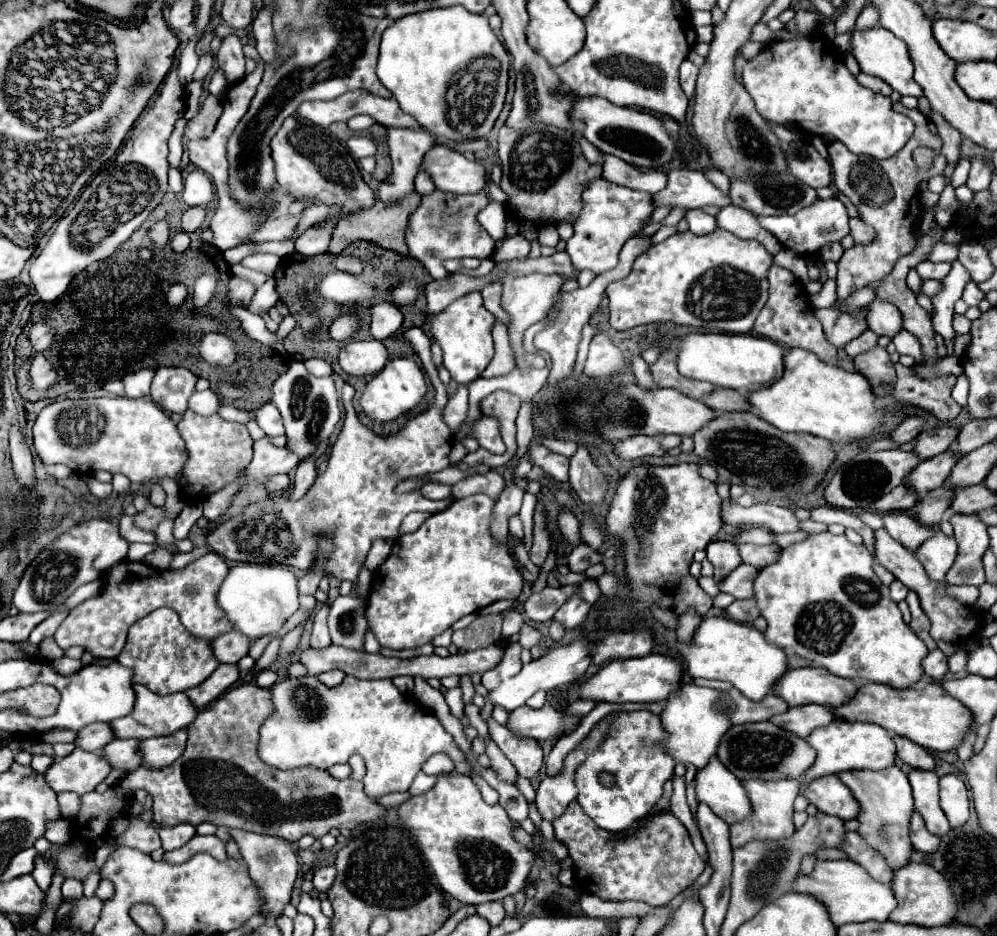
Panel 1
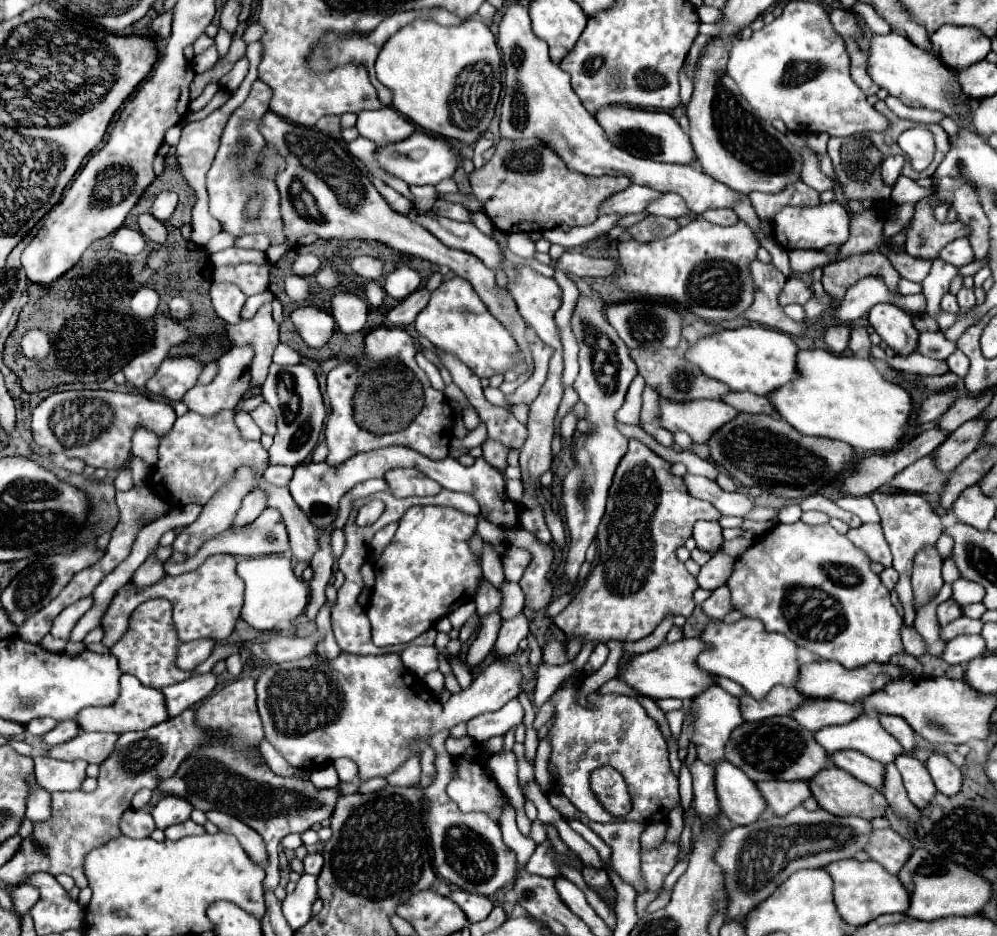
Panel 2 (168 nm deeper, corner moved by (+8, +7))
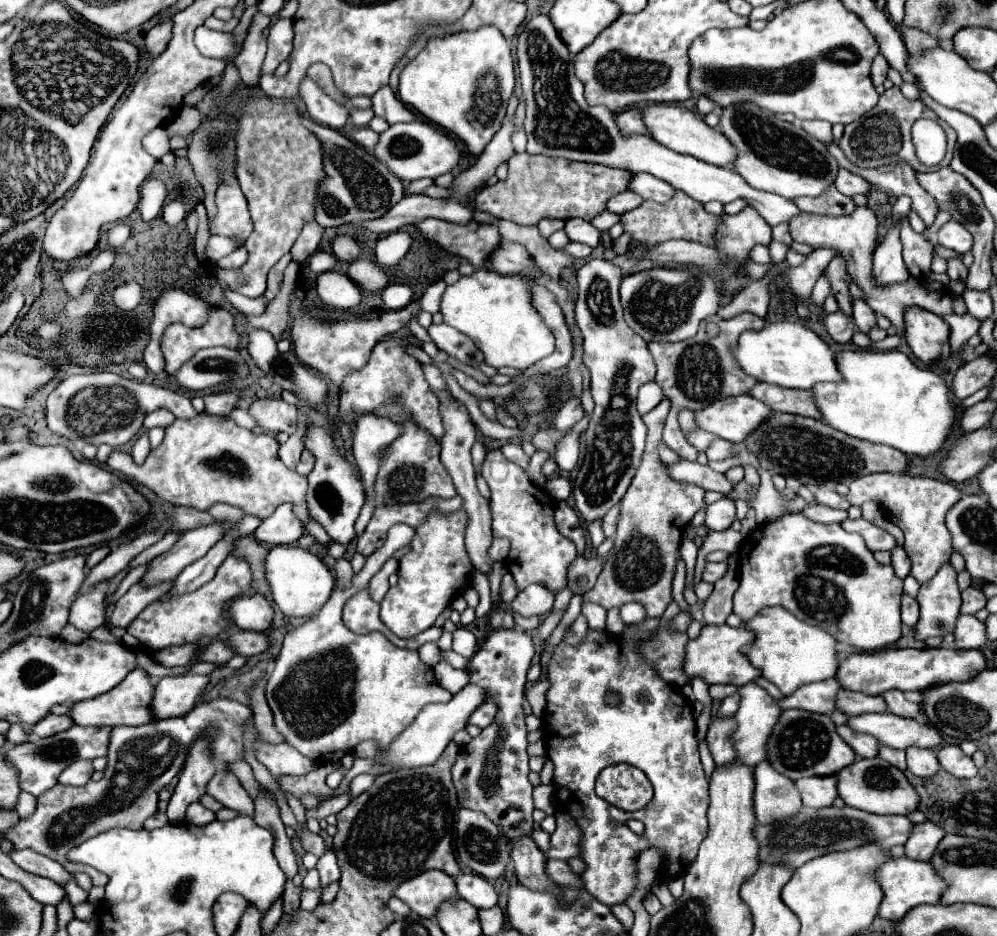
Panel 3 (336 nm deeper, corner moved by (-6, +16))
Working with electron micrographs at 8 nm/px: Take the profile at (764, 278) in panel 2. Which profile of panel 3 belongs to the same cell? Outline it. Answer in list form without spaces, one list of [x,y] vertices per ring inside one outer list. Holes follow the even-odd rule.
[[[757,244],[757,246],[749,252],[749,258],[751,258],[753,262],[759,262],[759,264],[771,264],[771,262],[773,262],[771,256],[769,256],[767,246],[763,246],[763,244]]]

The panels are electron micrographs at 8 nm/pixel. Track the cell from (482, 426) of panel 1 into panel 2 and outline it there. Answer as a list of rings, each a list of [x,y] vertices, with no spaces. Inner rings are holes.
[[[487,437],[483,441],[481,449],[483,449],[485,461],[489,461],[495,469],[505,469],[505,465],[507,465],[507,451],[509,451],[505,445],[501,445],[499,441],[493,441],[493,439]]]

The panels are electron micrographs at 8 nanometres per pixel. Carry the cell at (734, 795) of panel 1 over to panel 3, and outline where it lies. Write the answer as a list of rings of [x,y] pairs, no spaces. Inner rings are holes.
[[[761,762],[755,766],[755,784],[755,814],[759,824],[771,824],[801,812],[803,804],[795,782],[775,772],[771,764]]]

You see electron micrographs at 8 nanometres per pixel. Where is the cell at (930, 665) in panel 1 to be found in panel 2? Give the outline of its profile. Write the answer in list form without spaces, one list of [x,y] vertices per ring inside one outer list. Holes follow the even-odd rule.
[[[903,627],[901,639],[903,639],[905,653],[909,653],[909,655],[913,655],[913,657],[923,657],[923,655],[927,655],[927,643],[925,643],[925,639],[923,639],[915,629]]]

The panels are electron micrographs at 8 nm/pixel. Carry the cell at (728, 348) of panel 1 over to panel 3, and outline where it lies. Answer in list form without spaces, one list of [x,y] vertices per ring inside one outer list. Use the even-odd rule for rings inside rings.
[[[771,322],[763,330],[743,332],[735,350],[739,366],[759,382],[769,382],[785,388],[811,390],[819,382],[843,380],[835,364],[835,352],[811,328],[795,322]]]

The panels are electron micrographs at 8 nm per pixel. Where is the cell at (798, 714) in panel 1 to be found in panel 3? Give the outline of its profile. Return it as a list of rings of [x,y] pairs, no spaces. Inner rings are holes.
[[[841,690],[837,696],[837,710],[847,712],[849,716],[859,716],[865,712],[887,712],[883,696],[867,696],[863,692]]]

